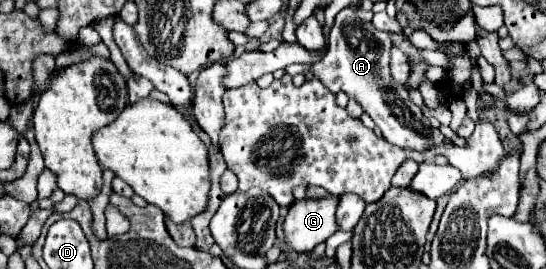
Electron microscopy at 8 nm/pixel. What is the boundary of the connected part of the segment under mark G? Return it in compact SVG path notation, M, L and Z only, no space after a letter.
M337 196L321 200L299 200L289 208L283 222L287 244L297 252L311 252L337 232Z

